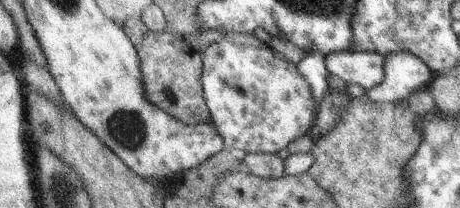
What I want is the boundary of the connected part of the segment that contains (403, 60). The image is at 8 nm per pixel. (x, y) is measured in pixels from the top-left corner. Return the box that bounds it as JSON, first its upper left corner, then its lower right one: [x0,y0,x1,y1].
[365,53,436,104]

